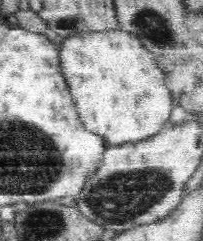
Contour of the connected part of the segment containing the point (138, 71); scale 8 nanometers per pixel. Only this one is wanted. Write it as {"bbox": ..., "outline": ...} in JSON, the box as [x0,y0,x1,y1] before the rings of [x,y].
{"bbox":[61,30,176,145],"outline":[[[120,30],[80,34],[61,47],[64,76],[84,127],[100,135],[106,145],[136,143],[156,135],[176,106],[154,56],[134,34]]]}

